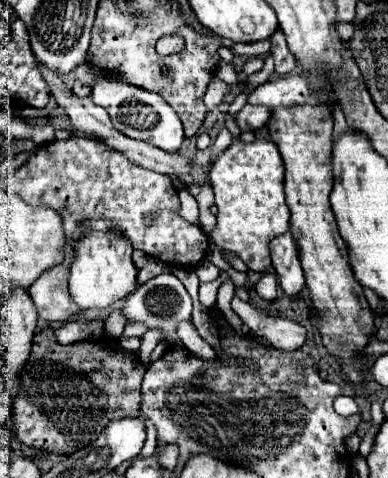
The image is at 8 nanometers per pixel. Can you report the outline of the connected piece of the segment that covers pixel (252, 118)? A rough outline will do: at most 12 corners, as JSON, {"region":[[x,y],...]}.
{"region":[[245,104],[235,122],[241,130],[267,124],[267,106]]}

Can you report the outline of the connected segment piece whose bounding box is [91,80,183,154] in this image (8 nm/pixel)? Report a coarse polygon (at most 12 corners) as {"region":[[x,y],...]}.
{"region":[[113,80],[91,98],[125,136],[169,154],[181,120],[159,94]]}

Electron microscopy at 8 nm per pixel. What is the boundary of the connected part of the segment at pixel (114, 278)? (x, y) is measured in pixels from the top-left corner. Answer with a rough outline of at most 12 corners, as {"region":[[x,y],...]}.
{"region":[[119,232],[83,236],[69,294],[81,310],[107,308],[135,290]]}

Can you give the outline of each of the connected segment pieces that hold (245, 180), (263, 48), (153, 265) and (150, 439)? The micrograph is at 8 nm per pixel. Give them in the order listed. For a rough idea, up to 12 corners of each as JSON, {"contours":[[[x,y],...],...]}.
{"contours":[[[271,140],[211,162],[215,246],[255,272],[289,228]],[[269,40],[231,44],[231,52],[257,58],[269,54]],[[147,260],[139,270],[137,282],[145,284],[147,280],[171,272],[171,266],[159,260]],[[145,422],[146,441],[139,456],[151,456],[157,447],[157,432],[151,422]]]}

